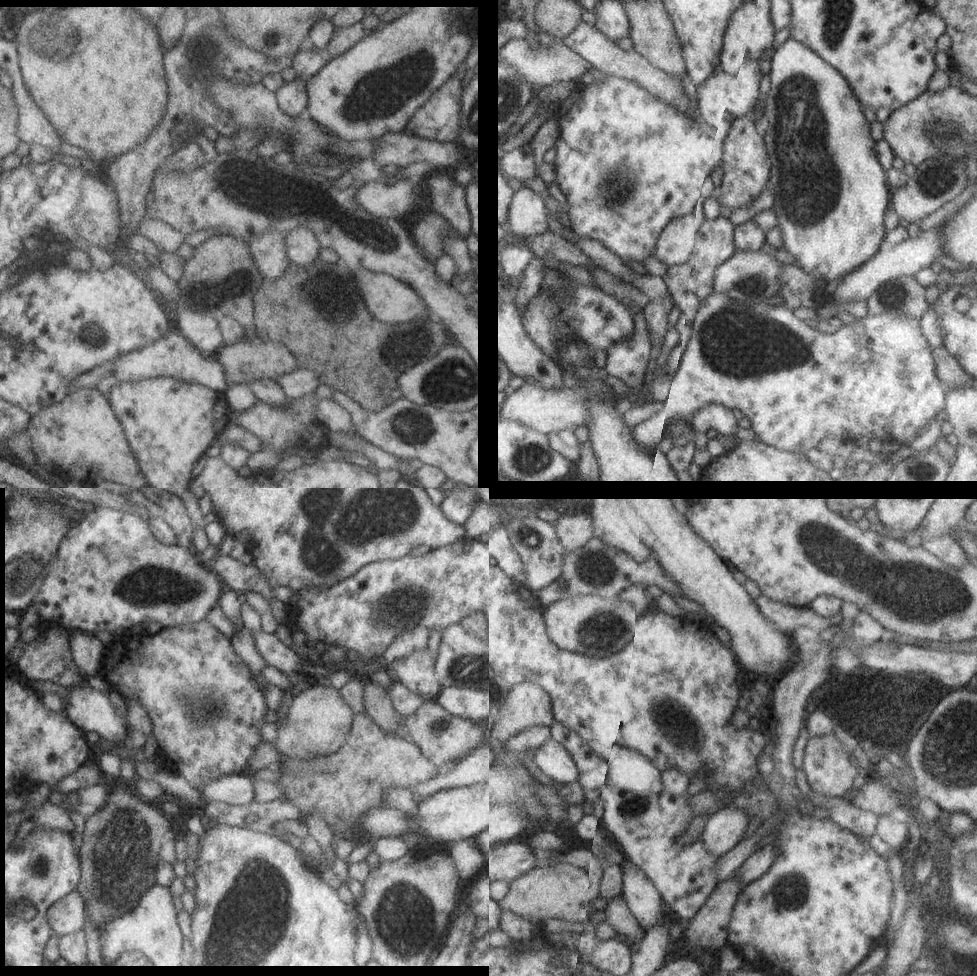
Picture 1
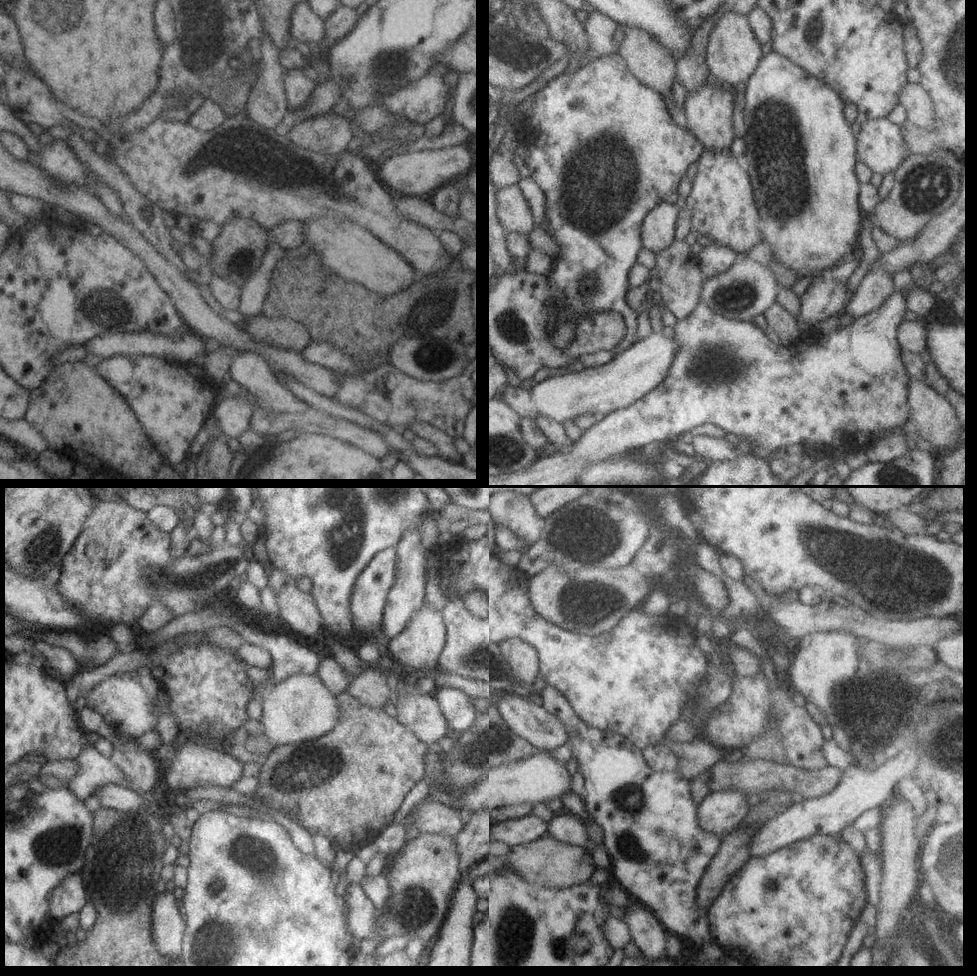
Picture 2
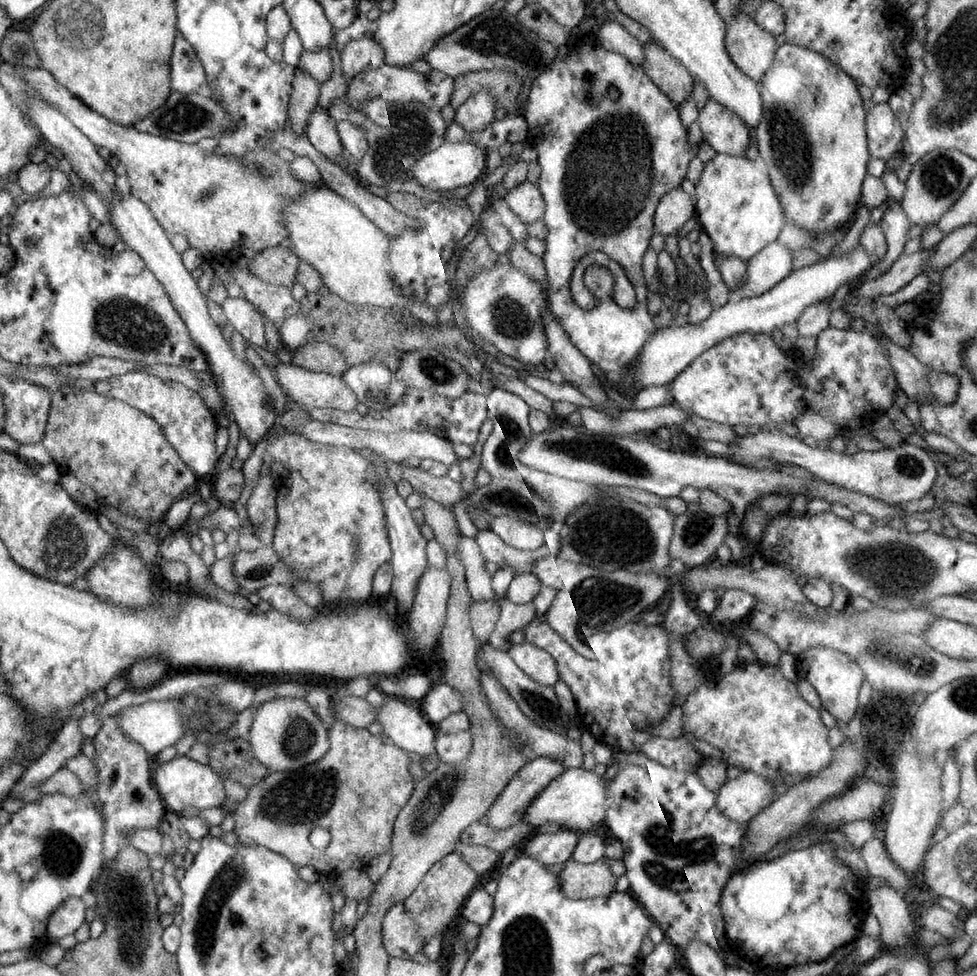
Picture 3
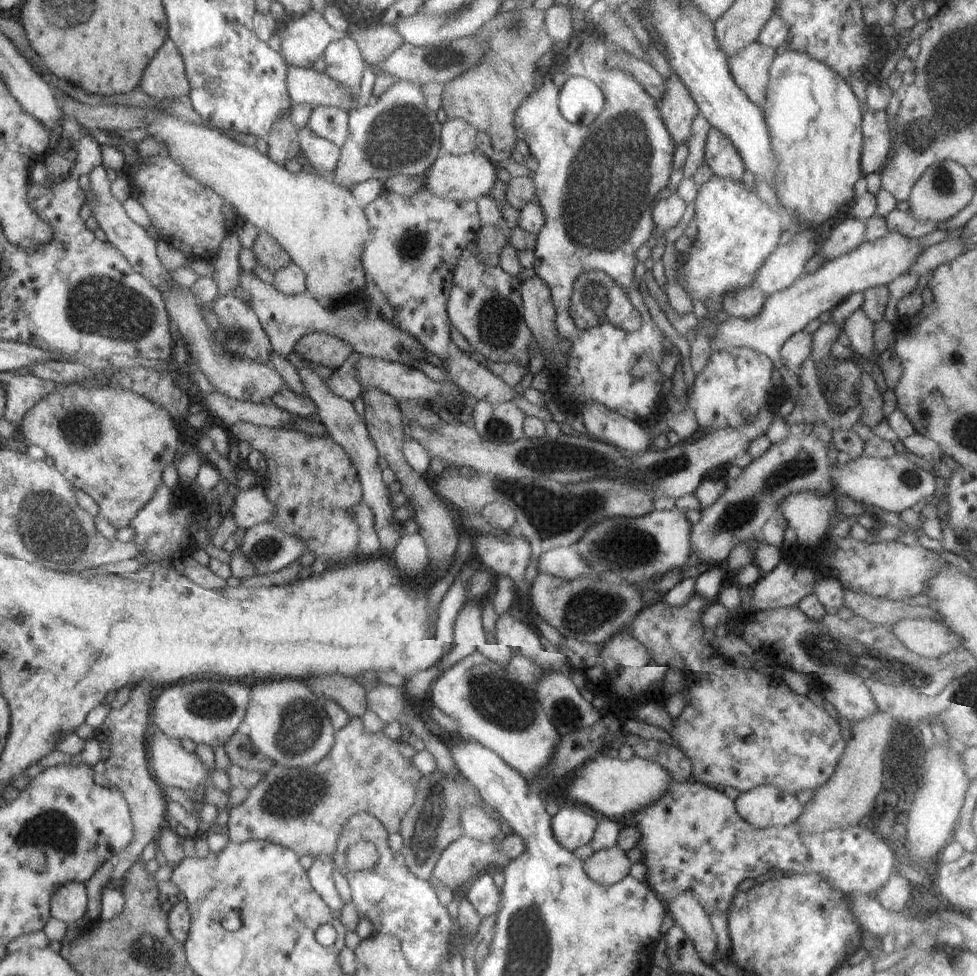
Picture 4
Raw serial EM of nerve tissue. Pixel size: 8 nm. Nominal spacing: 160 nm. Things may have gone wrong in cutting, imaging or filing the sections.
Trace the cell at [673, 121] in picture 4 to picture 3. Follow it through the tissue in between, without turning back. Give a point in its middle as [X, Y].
[667, 73]

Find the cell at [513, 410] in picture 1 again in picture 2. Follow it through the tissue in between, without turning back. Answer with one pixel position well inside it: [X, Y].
[602, 390]

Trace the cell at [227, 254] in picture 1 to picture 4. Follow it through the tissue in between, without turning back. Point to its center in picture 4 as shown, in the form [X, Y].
[269, 253]

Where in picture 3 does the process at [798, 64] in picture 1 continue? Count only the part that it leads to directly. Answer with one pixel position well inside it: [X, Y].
[813, 142]

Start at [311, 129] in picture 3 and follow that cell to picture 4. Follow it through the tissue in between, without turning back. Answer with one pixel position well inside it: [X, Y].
[323, 154]

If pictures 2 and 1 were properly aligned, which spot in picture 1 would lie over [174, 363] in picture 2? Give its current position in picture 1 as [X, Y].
[174, 389]

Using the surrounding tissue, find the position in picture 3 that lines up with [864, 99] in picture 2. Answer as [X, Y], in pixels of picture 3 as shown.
[873, 90]

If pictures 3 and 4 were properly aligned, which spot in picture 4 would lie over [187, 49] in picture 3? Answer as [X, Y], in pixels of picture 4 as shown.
[172, 35]

